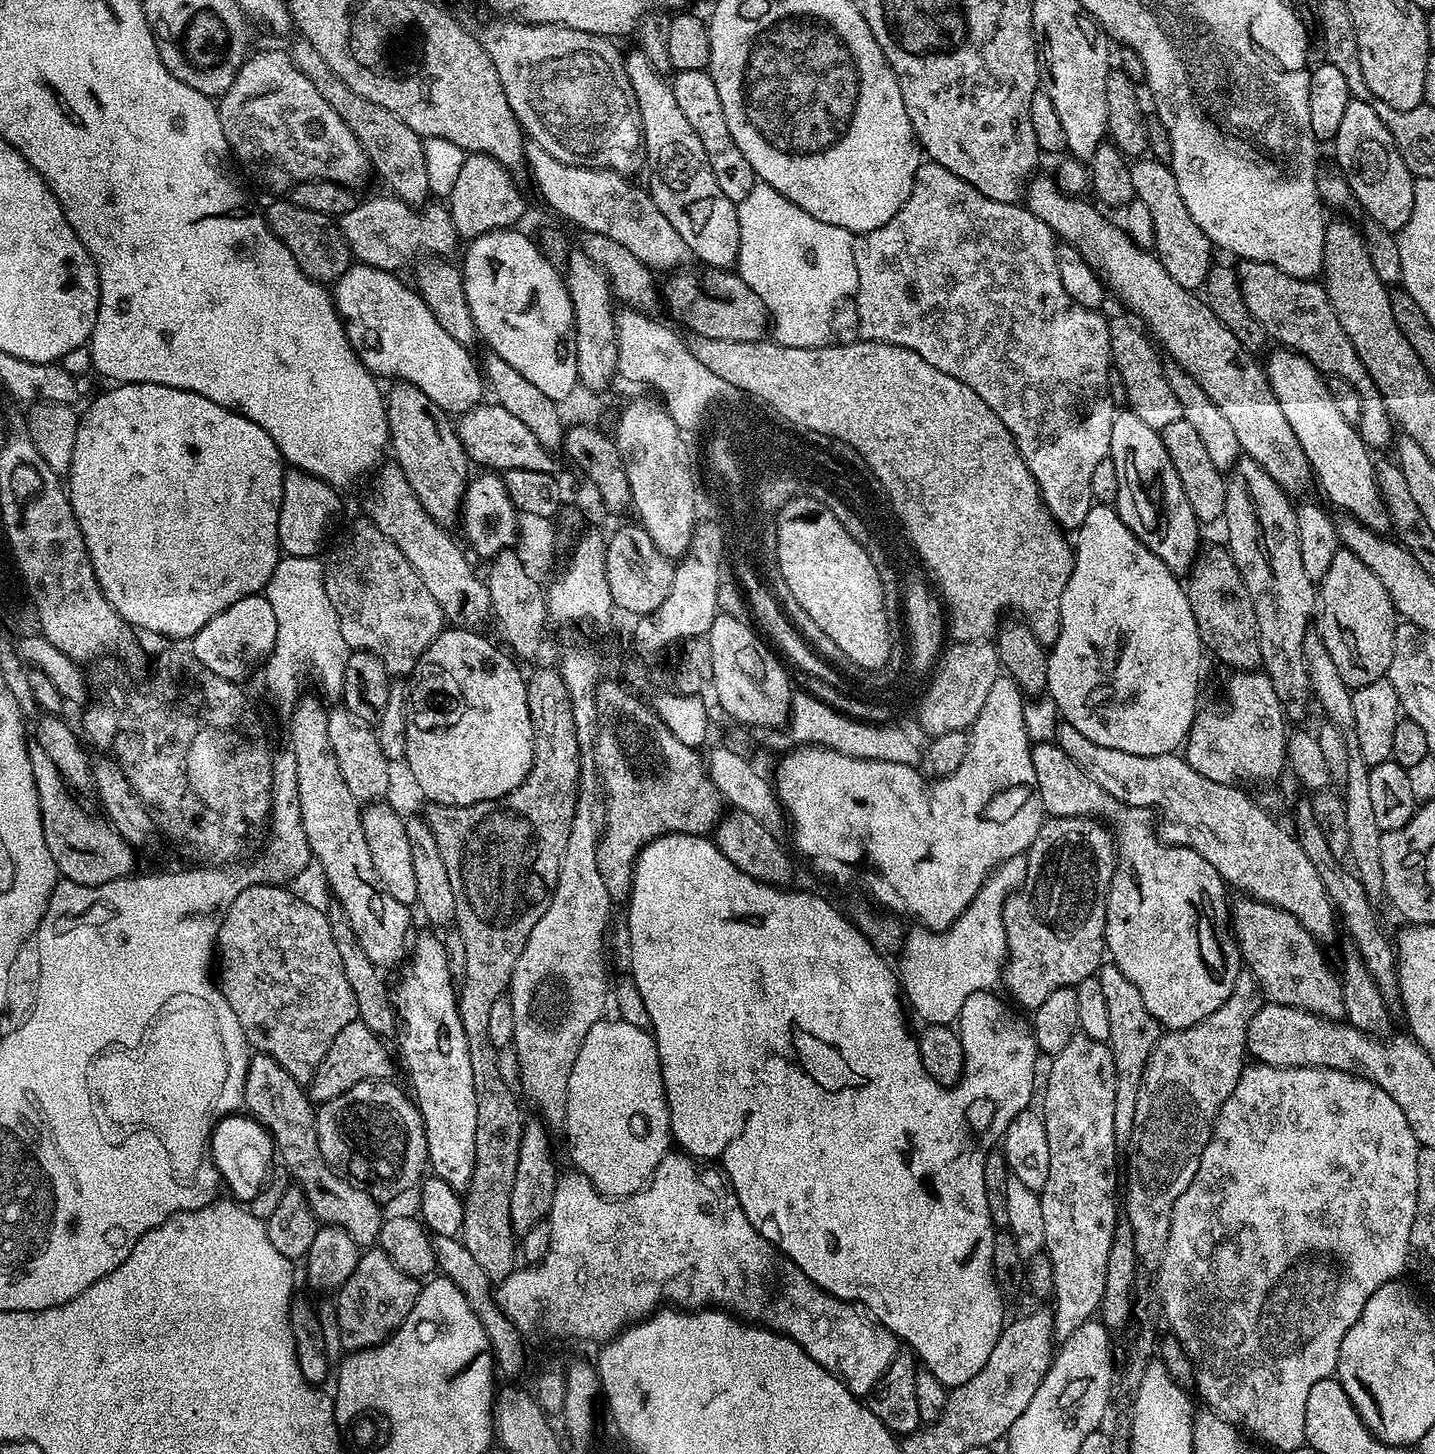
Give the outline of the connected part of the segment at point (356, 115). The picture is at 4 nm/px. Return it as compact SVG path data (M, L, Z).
M296 38L290 47L290 55L298 70L302 70L302 74L314 82L314 90L318 90L318 94L322 94L322 98L326 98L334 110L338 110L342 122L346 122L346 126L350 126L352 133L360 139L375 175L377 172L388 183L387 191L406 204L423 205L429 199L431 188L430 178L427 177L425 141L420 135L410 130L410 126L406 126L398 114L390 114L386 106L378 106L378 102L370 102L366 97L354 94L350 86L339 80L330 66L326 66L326 58L314 50L309 40Z

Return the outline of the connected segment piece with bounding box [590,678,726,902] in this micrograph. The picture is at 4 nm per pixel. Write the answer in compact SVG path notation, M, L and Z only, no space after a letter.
M601 679L596 688L596 740L590 752L596 761L596 771L600 774L604 802L604 831L596 847L598 870L602 873L602 882L606 882L610 898L614 902L624 902L632 891L632 868L642 848L651 840L669 836L672 832L681 832L687 836L708 836L724 815L726 801L709 778L701 753L686 746L686 742L678 742L678 738L670 734L666 722L662 722L651 703L643 704L636 697L639 695L635 691L629 690L617 680Z

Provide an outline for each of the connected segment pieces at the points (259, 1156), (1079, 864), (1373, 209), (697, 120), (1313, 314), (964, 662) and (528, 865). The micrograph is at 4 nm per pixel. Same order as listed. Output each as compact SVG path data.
M227 1114L212 1129L212 1136L209 1140L211 1146L212 1162L219 1170L221 1181L237 1201L249 1202L265 1187L275 1161L275 1148L272 1136L252 1117L244 1114Z
M1053 816L1045 819L1026 855L1029 869L1026 870L1025 882L1020 889L1012 892L1002 910L1008 943L1002 984L1004 988L1008 987L1007 995L1021 1009L1034 1010L1042 1006L1054 990L1073 987L1099 973L1106 956L1106 906L1116 869L1116 841L1113 833L1095 818Z
M1349 100L1338 125L1338 134L1334 141L1336 147L1335 167L1346 178L1355 203L1364 207L1367 219L1379 228L1396 234L1410 222L1414 210L1414 186L1416 180L1406 162L1400 157L1398 146L1386 130L1386 122L1374 114L1374 106L1357 100Z
M682 70L671 77L670 83L674 90L674 99L682 114L690 122L690 127L698 138L702 138L702 146L706 149L706 158L710 158L710 170L714 170L714 179L718 182L722 194L736 204L754 190L757 178L754 166L746 159L746 154L738 150L738 142L730 138L730 126L726 126L726 114L722 114L722 101L718 99L718 86L714 86L712 73L707 70Z
M1257 260L1243 261L1239 265L1238 275L1242 298L1246 298L1250 314L1258 318L1265 333L1269 337L1277 336L1283 347L1302 354L1320 372L1346 378L1346 382L1350 382L1362 398L1362 418L1358 425L1361 439L1372 450L1384 448L1388 443L1389 447L1394 440L1392 416L1378 386L1370 378L1362 358L1358 358L1354 342L1346 338L1346 330L1342 330L1342 322L1338 322L1338 314L1334 314L1334 306L1330 306L1330 298L1323 283L1315 279L1299 280L1278 270L1278 266Z
M988 640L949 643L939 657L938 667L931 673L932 685L925 690L920 704L920 724L928 731L927 735L941 736L971 729L990 694L990 686L994 686L1001 672L995 643Z
M555 667L540 668L537 670L536 673L533 674L533 676L529 675L527 677L527 681L528 689L526 690L526 702L530 706L530 722L532 723L532 729L534 730L534 758L532 759L532 768L526 774L526 778L523 780L523 782L521 782L520 785L514 790L510 790L510 794L506 794L505 796L503 796L502 798L498 798L497 800L479 800L478 803L471 804L470 806L454 806L453 804L432 804L431 807L429 807L429 812L426 813L428 825L430 826L430 830L434 834L434 842L438 844L438 854L442 856L442 863L446 865L446 875L450 877L450 886L452 889L454 889L454 906L456 907L456 922L454 928L460 932L463 945L466 946L466 970L463 979L461 979L458 984L458 1003L460 1006L460 1017L462 1018L462 1030L466 1030L466 1046L470 1049L470 1066L474 1070L474 1094L478 1098L478 1130L474 1134L474 1174L470 1178L468 1187L462 1196L462 1199L464 1201L464 1221L462 1222L462 1226L460 1227L459 1239L463 1240L464 1245L466 1246L466 1250L470 1250L470 1255L472 1255L472 1257L478 1261L478 1266L482 1266L482 1270L486 1270L486 1274L491 1278L491 1280L493 1280L493 1282L505 1280L505 1278L507 1278L510 1273L515 1272L518 1267L518 1233L513 1230L512 1223L510 1222L510 1190L514 1190L514 1174L518 1170L518 1146L520 1145L520 1139L522 1138L522 1130L524 1129L525 1121L523 1119L520 1120L521 1101L518 1099L517 1093L514 1091L514 1088L514 1093L512 1093L511 1086L508 1085L506 1081L504 1081L504 1076L502 1073L500 1073L500 1060L498 1057L496 1057L499 1056L498 1050L494 1046L494 1042L490 1042L490 1029L488 1025L488 1020L490 1018L490 1006L494 1006L494 1002L500 1000L505 995L505 993L509 991L512 982L512 971L514 970L514 962L518 962L518 954L522 954L522 950L526 946L526 938L530 938L530 930L534 930L534 925L538 923L538 918L542 918L542 914L546 914L546 906L550 906L550 898L554 894L554 890L556 889L556 883L558 882L560 859L562 858L562 854L566 850L566 838L570 838L570 826L574 822L576 799L578 798L578 794L580 793L580 757L582 755L582 749L580 747L580 743L578 742L576 727L574 726L574 706L570 702L570 690L566 690L566 682L562 678L562 674L560 673L560 671L557 670Z

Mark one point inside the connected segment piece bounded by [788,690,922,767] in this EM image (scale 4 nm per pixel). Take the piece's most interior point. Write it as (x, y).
(812, 722)

